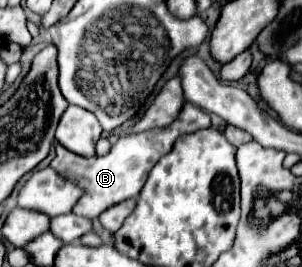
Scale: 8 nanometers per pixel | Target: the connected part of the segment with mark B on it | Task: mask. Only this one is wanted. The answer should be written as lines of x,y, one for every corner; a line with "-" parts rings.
185,101
185,105
181,107
181,113
177,115
177,119
163,129
151,129
139,135
123,135
107,155
99,157
93,155
91,159
87,157
79,157
71,151
67,151
65,147
61,147
59,143
55,143
55,151
57,157
49,163
51,169
55,169
57,173
61,173
65,179
69,179
71,183
75,183
79,189
83,189
83,195
79,197
79,201
73,207
75,215
87,217
87,219
95,219
99,217
105,209
109,209
115,203
121,203
125,199
137,197
141,187
145,185
147,173
151,171
151,167
165,155
171,151
173,143
185,135
185,133
193,133
197,129
205,129
211,125
211,119
205,111
201,111
199,107
195,107
193,103

